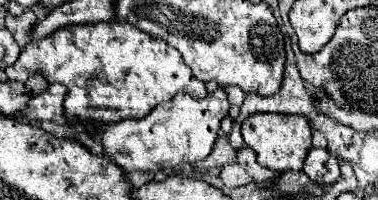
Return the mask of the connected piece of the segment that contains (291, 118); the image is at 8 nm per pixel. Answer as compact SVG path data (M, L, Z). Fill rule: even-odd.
M255 113L241 127L245 143L257 153L257 161L269 169L301 171L307 151L311 149L311 123L307 115L291 113Z

